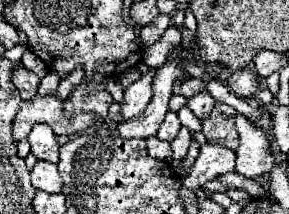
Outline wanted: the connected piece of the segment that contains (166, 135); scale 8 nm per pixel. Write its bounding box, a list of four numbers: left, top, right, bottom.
[158,111,180,141]

